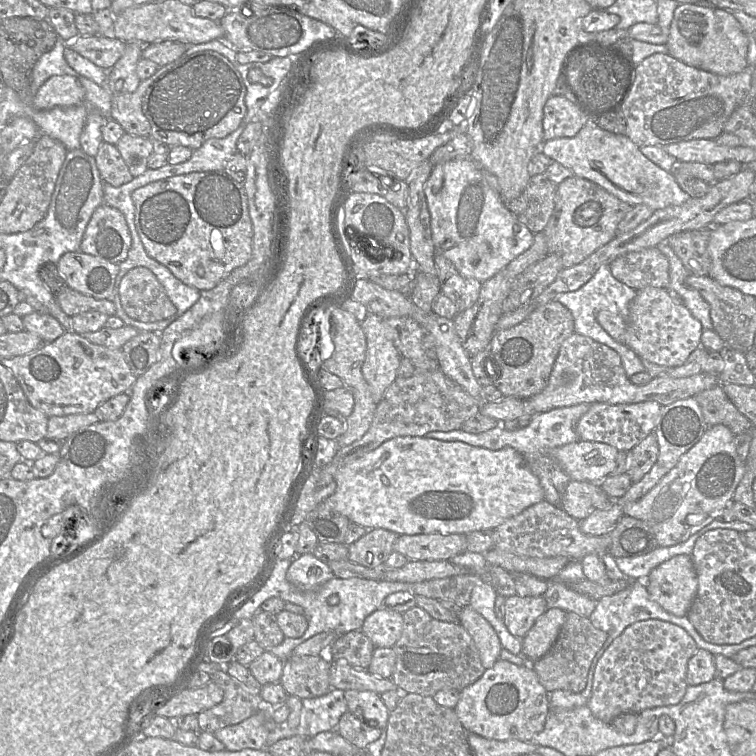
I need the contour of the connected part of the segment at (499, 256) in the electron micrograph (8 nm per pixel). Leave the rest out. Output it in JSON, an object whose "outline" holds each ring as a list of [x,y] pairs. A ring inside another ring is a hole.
{"outline":[[[471,158],[454,159],[435,165],[425,183],[424,191],[431,216],[435,250],[448,259],[464,277],[475,278],[483,283],[534,243],[534,233],[517,219],[500,194],[488,185],[482,169]]]}

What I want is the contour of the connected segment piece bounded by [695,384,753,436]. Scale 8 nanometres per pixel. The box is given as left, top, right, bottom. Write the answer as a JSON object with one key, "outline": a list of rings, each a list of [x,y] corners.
{"outline":[[[722,385],[703,390],[695,396],[707,426],[723,424],[738,436],[751,432],[753,424],[745,417],[725,394]]]}

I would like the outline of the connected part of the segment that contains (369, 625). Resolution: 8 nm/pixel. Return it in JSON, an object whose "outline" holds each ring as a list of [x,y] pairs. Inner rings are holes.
{"outline":[[[380,608],[367,616],[361,631],[373,643],[375,648],[393,648],[403,629],[403,614]]]}

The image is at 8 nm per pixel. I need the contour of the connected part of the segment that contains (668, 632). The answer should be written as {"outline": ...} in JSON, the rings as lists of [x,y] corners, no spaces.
{"outline":[[[648,619],[628,626],[605,650],[594,672],[587,706],[597,719],[609,723],[622,714],[678,704],[684,697],[687,664],[699,647],[680,626]]]}

